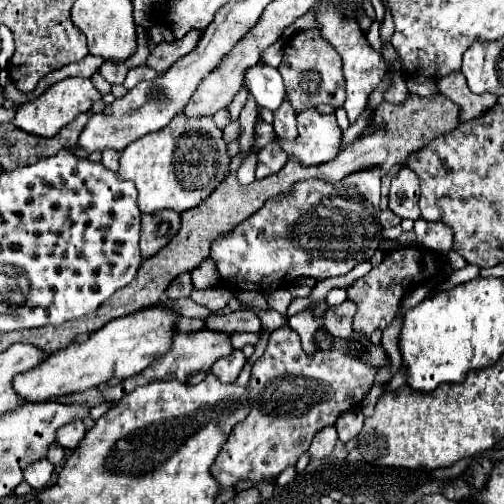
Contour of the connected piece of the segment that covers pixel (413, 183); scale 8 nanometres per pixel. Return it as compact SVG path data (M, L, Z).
M402 167L390 185L390 209L402 219L420 219L420 185L412 169Z

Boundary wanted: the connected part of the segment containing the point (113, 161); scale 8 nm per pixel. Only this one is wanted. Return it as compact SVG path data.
M106 149L106 151L102 153L102 165L108 165L110 171L118 171L118 161L120 161L120 153L118 153L118 151Z

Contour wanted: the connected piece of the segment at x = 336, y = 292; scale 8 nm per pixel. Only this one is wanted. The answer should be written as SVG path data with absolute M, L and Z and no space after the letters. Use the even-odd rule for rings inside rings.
M334 288L326 296L326 303L329 307L337 306L347 299L346 289Z

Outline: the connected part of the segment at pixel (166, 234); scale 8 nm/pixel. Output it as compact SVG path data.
M160 211L152 215L142 215L142 237L140 251L142 259L156 255L180 229L180 213Z

